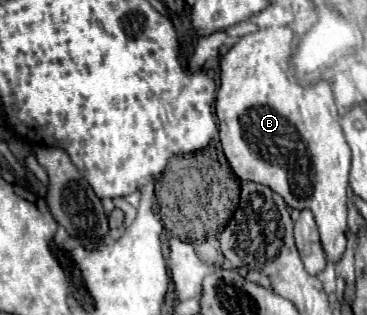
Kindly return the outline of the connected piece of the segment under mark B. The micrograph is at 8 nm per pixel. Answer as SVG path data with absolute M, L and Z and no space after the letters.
M282 26L282 28L262 28L258 32L252 32L252 34L246 34L242 36L220 60L220 88L218 88L218 94L216 94L216 116L218 116L218 122L220 122L220 140L222 140L222 148L224 148L224 154L234 170L234 174L240 178L240 180L252 180L252 182L260 182L260 184L266 184L270 186L274 192L278 192L284 202L290 206L290 208L296 208L296 210L312 210L314 214L314 220L318 224L318 230L320 230L320 240L322 240L322 248L324 248L324 254L326 254L326 260L328 262L338 262L346 250L346 190L348 190L348 144L344 140L344 134L342 134L342 128L340 128L340 116L338 116L338 110L336 110L336 104L334 104L334 94L332 94L332 88L328 82L318 82L316 86L300 86L292 76L290 76L290 54L292 54L292 38L294 38L294 32L288 28L288 26Z

